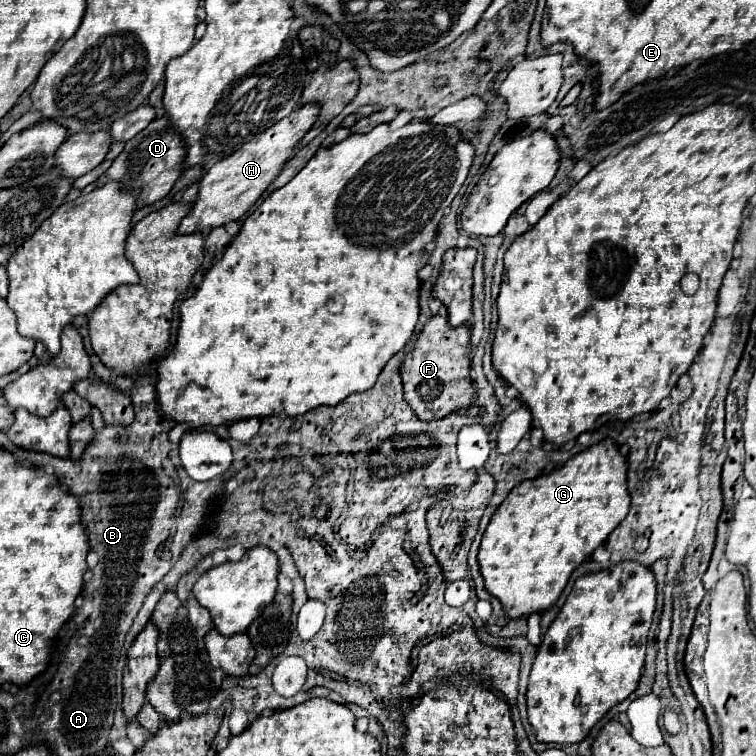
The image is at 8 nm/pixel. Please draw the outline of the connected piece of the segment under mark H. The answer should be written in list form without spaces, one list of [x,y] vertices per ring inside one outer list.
[[[307,103],[295,109],[289,117],[277,121],[277,125],[265,131],[261,139],[253,139],[245,143],[239,151],[215,163],[201,179],[197,201],[193,203],[191,213],[181,221],[179,235],[189,235],[197,231],[203,233],[205,229],[215,229],[215,227],[227,225],[229,221],[241,219],[253,207],[253,203],[261,197],[261,193],[269,187],[269,183],[279,175],[285,161],[291,157],[293,147],[311,129],[317,115],[319,115],[319,105]]]

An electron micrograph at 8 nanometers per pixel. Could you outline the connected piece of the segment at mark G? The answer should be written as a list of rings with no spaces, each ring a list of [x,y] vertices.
[[[605,439],[589,449],[573,455],[565,465],[555,467],[551,473],[535,477],[535,481],[523,481],[509,491],[509,497],[501,503],[501,509],[491,517],[479,547],[479,569],[485,579],[485,589],[495,595],[509,617],[527,617],[549,609],[567,585],[569,575],[581,565],[621,523],[629,511],[627,491],[627,457],[619,453],[619,445],[613,439]]]

